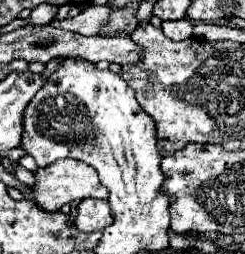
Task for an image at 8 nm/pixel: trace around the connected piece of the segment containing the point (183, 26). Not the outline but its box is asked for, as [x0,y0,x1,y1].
[162,20,194,40]

